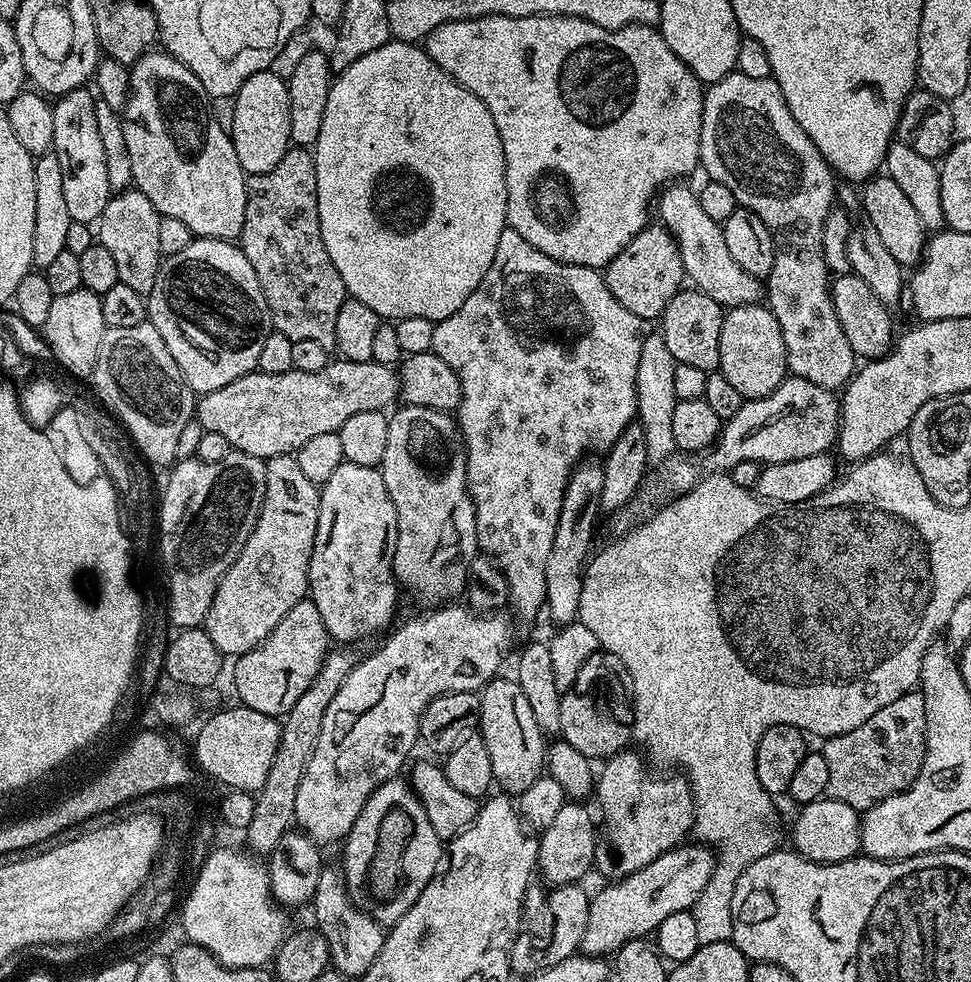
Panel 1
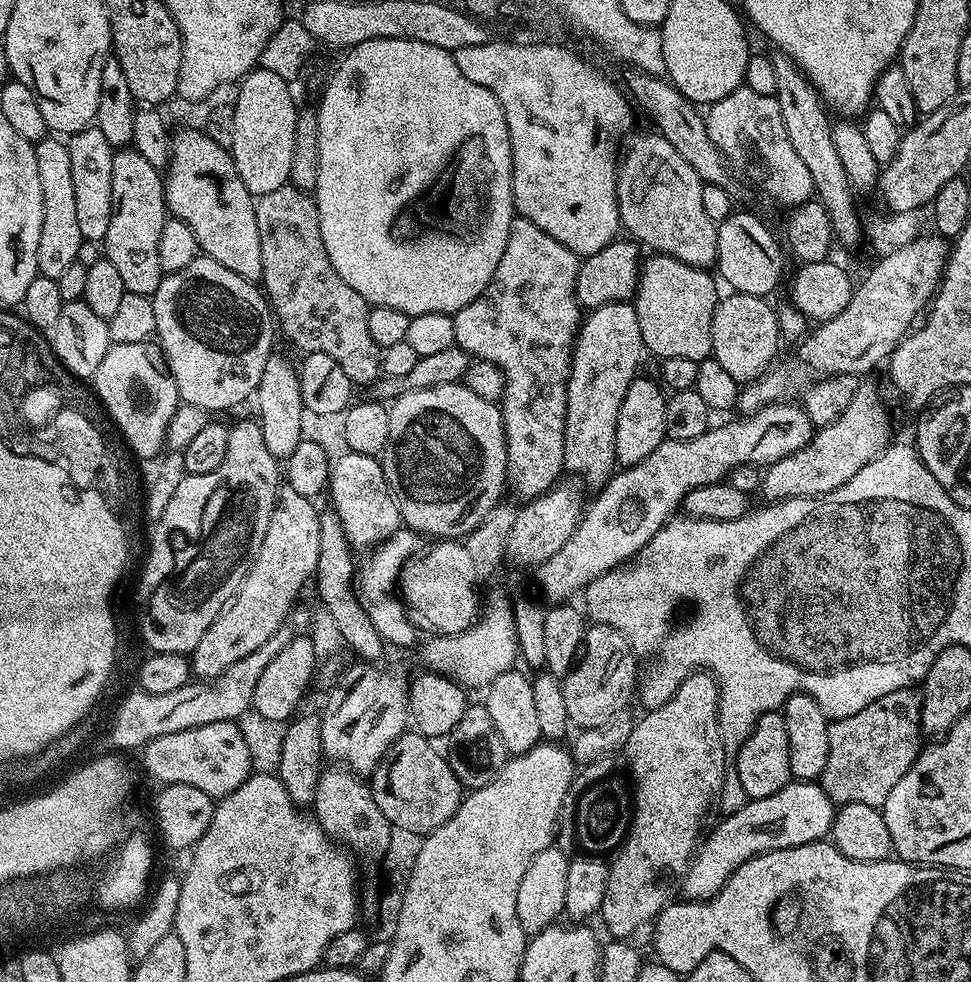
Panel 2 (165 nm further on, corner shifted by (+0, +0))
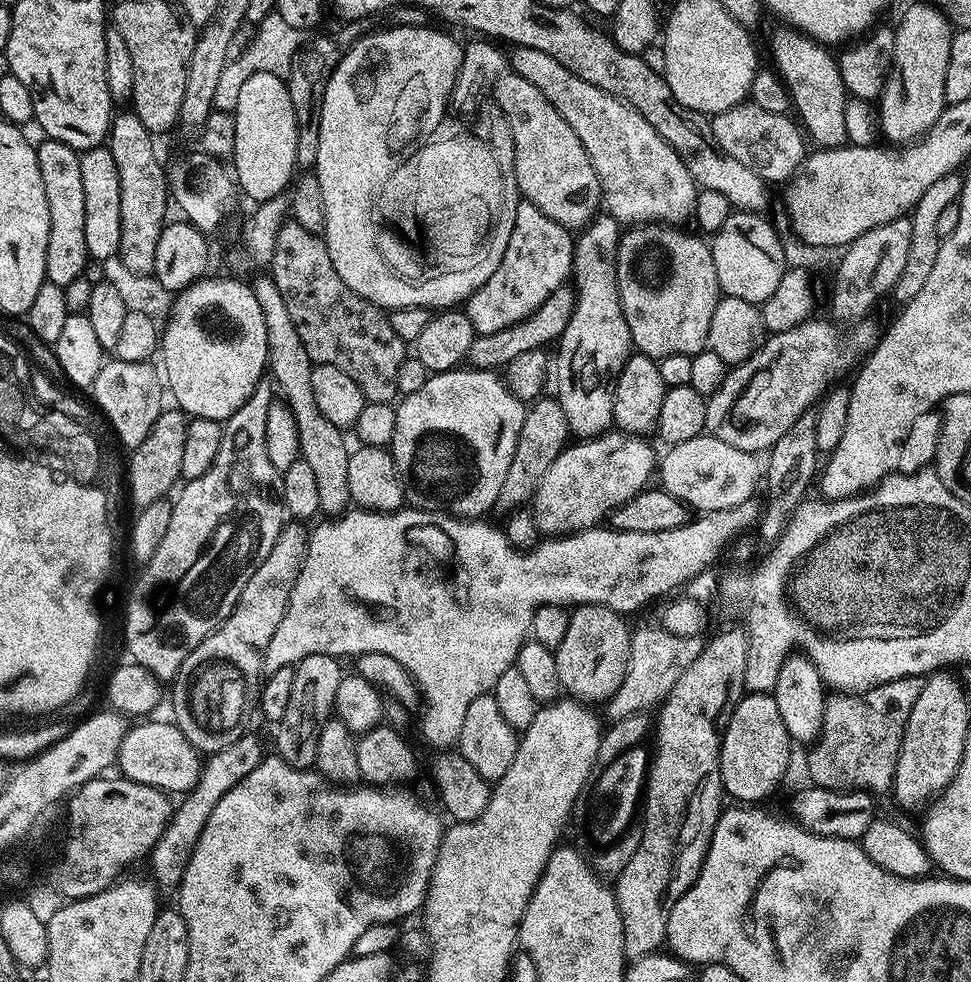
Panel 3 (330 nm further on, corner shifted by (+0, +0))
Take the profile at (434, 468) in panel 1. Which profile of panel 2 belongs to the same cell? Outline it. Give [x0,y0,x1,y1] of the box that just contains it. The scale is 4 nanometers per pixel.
[382,382,508,540]

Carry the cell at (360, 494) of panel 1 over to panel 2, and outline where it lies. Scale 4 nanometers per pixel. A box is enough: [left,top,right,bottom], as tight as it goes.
[328,451,402,549]

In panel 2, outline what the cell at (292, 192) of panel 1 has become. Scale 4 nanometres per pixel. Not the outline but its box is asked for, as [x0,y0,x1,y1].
[255,182,382,385]

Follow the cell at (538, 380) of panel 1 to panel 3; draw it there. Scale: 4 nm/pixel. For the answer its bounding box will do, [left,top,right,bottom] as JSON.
[466,199,574,334]

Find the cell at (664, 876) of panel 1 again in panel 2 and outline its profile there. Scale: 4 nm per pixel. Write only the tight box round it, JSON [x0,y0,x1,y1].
[682,780,837,902]

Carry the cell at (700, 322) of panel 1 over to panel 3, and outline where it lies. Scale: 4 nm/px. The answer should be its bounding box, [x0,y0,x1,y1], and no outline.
[616,222,722,362]

